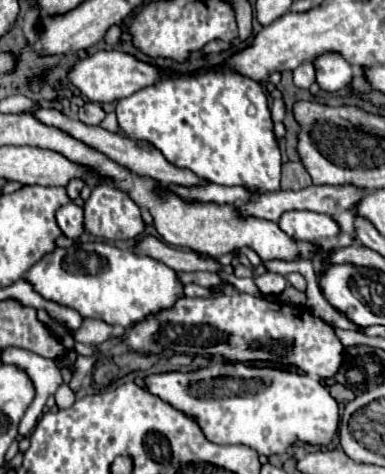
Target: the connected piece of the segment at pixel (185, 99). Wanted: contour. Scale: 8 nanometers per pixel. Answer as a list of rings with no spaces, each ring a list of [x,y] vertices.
[[[234,70],[156,82],[118,100],[116,116],[120,130],[128,138],[150,142],[168,158],[168,162],[184,166],[194,174],[200,174],[200,178],[222,186],[242,186],[254,196],[280,190],[280,150],[272,132],[268,96],[256,80],[250,80]]]

